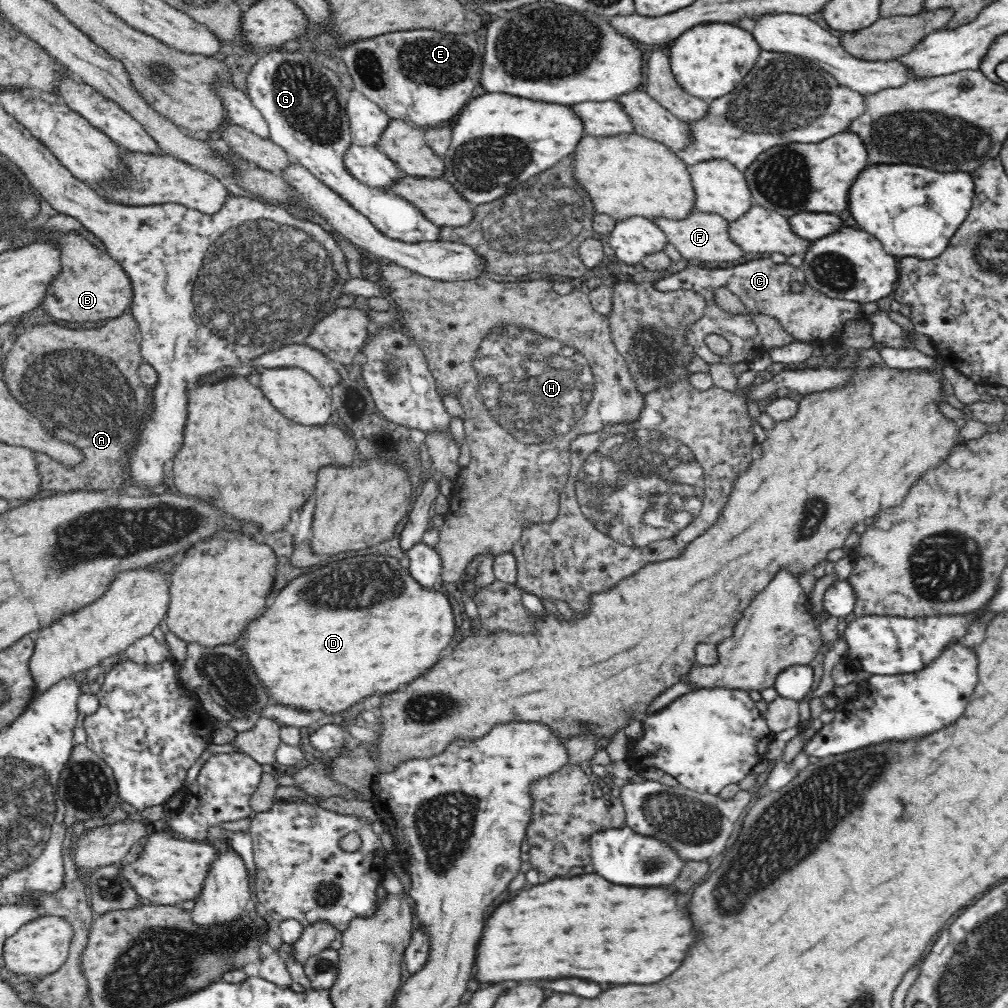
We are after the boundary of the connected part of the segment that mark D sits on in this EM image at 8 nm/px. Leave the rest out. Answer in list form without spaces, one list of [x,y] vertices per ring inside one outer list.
[[[370,554],[370,556],[354,556],[354,558],[340,560],[340,562],[332,562],[324,568],[318,568],[316,572],[302,574],[296,580],[292,580],[276,596],[274,604],[270,604],[266,608],[264,616],[248,624],[248,632],[246,632],[248,640],[244,644],[244,652],[248,654],[248,660],[254,666],[254,672],[260,678],[260,682],[270,690],[272,698],[276,698],[278,702],[284,702],[288,706],[312,711],[324,710],[326,713],[334,714],[345,711],[350,704],[356,704],[358,700],[370,696],[374,692],[396,692],[396,688],[400,688],[402,684],[410,684],[414,678],[418,678],[420,674],[424,674],[438,662],[440,652],[450,644],[454,632],[456,632],[455,617],[446,593],[438,592],[434,588],[424,588],[410,575],[410,571],[406,570],[404,566],[400,566],[400,562],[396,558]]]

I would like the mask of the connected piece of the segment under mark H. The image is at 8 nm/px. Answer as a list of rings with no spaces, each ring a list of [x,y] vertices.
[[[383,259],[379,265],[380,278],[389,292],[389,299],[396,302],[397,321],[402,327],[412,332],[412,339],[420,347],[428,362],[428,369],[436,381],[436,391],[440,398],[451,396],[463,405],[465,418],[465,441],[470,449],[470,463],[461,469],[453,490],[448,496],[449,508],[444,514],[445,521],[439,535],[435,550],[442,562],[441,579],[444,583],[459,582],[466,567],[476,556],[499,556],[512,551],[515,542],[521,537],[526,527],[535,524],[549,523],[558,516],[559,494],[564,490],[571,473],[570,445],[577,434],[592,434],[606,425],[630,423],[636,421],[645,405],[644,395],[631,380],[626,361],[617,352],[613,344],[609,316],[600,314],[590,303],[586,289],[579,285],[569,294],[560,295],[554,291],[552,281],[544,276],[540,279],[518,282],[496,282],[484,276],[469,281],[443,281],[412,272]]]

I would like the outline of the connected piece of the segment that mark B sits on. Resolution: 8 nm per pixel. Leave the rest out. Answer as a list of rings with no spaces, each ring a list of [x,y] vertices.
[[[75,231],[68,234],[54,233],[47,239],[57,242],[61,248],[61,273],[51,282],[41,304],[52,318],[68,322],[98,322],[116,318],[129,311],[133,286],[118,261]]]

